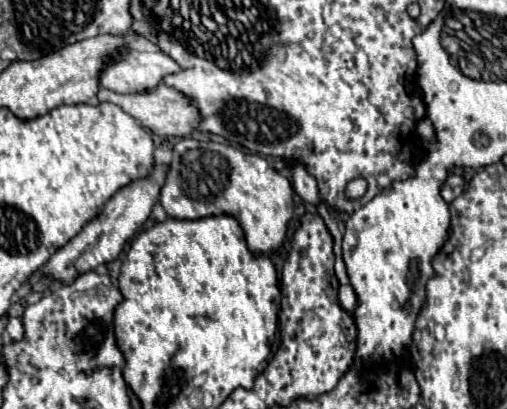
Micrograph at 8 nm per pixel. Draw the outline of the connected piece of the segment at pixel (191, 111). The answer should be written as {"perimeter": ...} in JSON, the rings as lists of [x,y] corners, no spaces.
{"perimeter":[[[159,84],[155,90],[141,92],[141,94],[117,94],[113,90],[101,88],[97,94],[97,100],[99,102],[113,102],[113,104],[121,106],[141,126],[153,130],[159,136],[173,136],[173,138],[191,136],[191,134],[195,134],[197,124],[201,120],[201,112],[199,112],[197,104],[189,96],[185,96],[179,90],[173,90],[171,86],[165,86],[165,84]]]}

